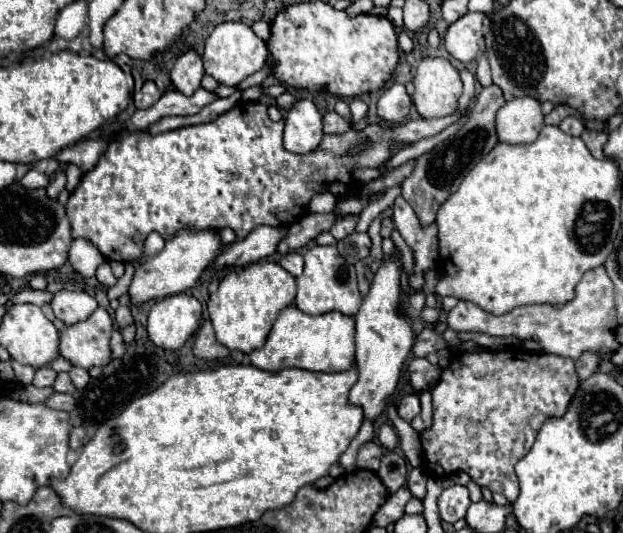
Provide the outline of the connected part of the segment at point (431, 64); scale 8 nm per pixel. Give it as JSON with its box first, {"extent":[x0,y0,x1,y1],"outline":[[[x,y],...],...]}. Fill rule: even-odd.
{"extent":[413,57,463,117],"outline":[[[425,57],[417,67],[413,85],[413,103],[421,117],[451,115],[463,89],[459,71],[441,57]]]}

